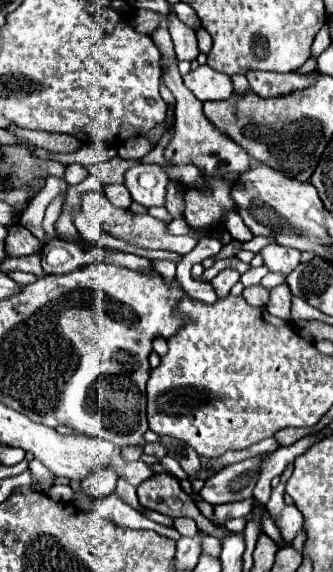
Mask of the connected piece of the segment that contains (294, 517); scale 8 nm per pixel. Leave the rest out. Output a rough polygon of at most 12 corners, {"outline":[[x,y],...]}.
{"outline":[[289,464],[272,489],[267,512],[290,546],[303,525],[299,510],[284,503],[283,490],[293,470]]}

